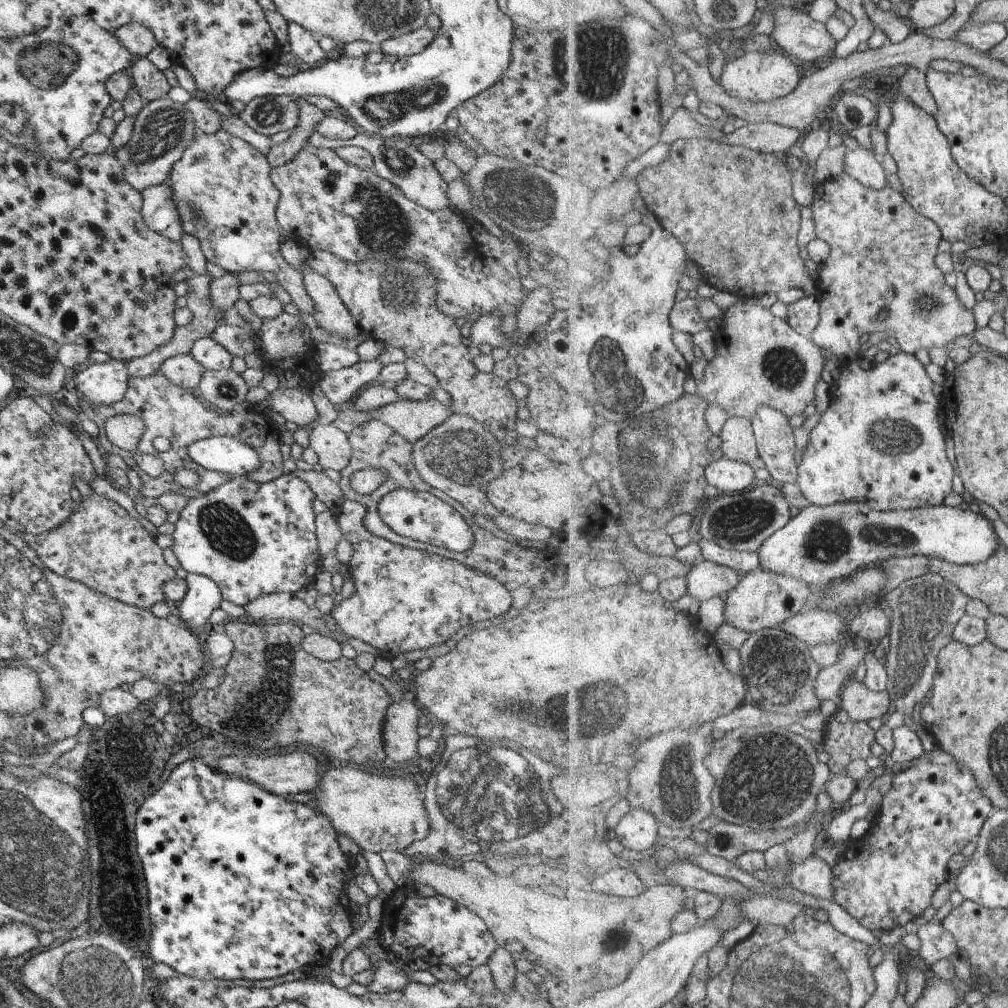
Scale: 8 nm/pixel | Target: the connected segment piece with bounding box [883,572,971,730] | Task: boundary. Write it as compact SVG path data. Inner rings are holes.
M933 572L891 586L884 594L883 603L891 612L889 650L887 658L883 659L889 676L885 691L892 701L887 720L889 728L895 730L902 727L905 718L915 712L917 704L925 702L938 669L938 654L953 640L952 634L957 623L967 614L966 608L970 600L971 597L955 583Z

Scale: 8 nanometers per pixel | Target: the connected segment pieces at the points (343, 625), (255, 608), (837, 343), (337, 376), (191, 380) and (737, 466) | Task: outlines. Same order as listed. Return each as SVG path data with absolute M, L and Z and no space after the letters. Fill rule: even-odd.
M343 499L333 510L333 516L339 527L342 538L351 544L353 554L347 564L352 576L354 592L349 600L342 600L330 610L336 626L347 637L357 638L371 648L385 654L390 659L397 654L415 649L425 650L431 646L449 641L455 632L464 626L474 625L491 620L499 614L509 612L511 595L505 584L492 576L478 570L467 568L464 564L446 559L435 553L420 551L398 544L371 534L363 524L366 515L365 507L357 501Z
M271 593L258 596L242 606L248 621L252 622L302 622L315 633L327 635L337 642L338 639L328 633L322 614L315 608L308 608L303 601L289 593Z
M844 170L839 176L826 180L823 184L819 184L811 208L815 223L815 233L823 240L826 240L831 247L829 258L819 267L819 280L817 280L818 292L816 296L819 297L821 303L820 325L812 336L816 344L823 350L828 350L838 359L847 358L854 360L858 353L857 348L868 335L873 334L874 331L890 330L890 332L893 332L893 336L897 339L897 342L899 342L900 350L914 353L917 350L921 350L921 348L925 348L926 350L931 347L950 348L955 338L963 335L972 336L978 329L978 322L976 321L974 311L970 311L962 305L962 302L957 296L956 289L951 288L947 284L945 273L939 270L939 265L936 262L939 254L939 244L944 239L941 227L932 218L927 218L918 210L915 210L914 206L911 206L911 203L907 202L903 194L896 192L889 186L880 191L872 189Z
M377 359L374 361L359 360L349 368L321 373L318 385L321 391L328 394L332 405L341 404L352 399L355 392L367 382L371 384L377 378L381 367Z
M190 354L170 357L162 363L157 372L169 382L183 390L196 388L201 375L206 371Z
M722 456L713 461L706 468L706 479L720 494L740 493L758 483L755 468L750 464L733 460L731 456Z

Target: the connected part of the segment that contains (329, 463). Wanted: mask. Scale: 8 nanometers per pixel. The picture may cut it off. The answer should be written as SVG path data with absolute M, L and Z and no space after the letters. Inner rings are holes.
M332 424L317 425L308 432L309 447L317 455L318 463L325 470L340 470L349 462L351 456L348 435Z

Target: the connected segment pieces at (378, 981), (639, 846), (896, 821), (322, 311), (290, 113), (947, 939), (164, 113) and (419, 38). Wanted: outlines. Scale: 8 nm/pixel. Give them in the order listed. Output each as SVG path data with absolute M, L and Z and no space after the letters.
M382 957L373 960L375 967L373 980L367 986L359 983L350 983L344 989L352 995L361 996L361 993L387 994L393 991L403 990L410 982L405 969L396 967L395 964L388 964Z
M631 809L619 822L616 838L625 848L645 852L661 843L660 822L643 809Z
M956 760L949 765L938 765L927 761L921 761L917 766L912 766L906 771L895 774L892 786L883 798L880 808L879 819L872 826L867 835L859 839L853 840L845 852L837 860L833 867L834 877L834 902L839 904L849 915L851 915L859 924L864 926L870 932L881 930L882 932L893 930L898 926L905 926L906 923L920 917L931 904L933 904L933 894L935 890L948 879L953 879L951 874L951 858L955 854L961 854L961 850L977 841L983 827L988 821L989 816L995 811L995 806L991 799L986 795L986 792L978 785L978 780L975 778L974 772L969 767L962 767Z
M306 262L302 263L300 270L303 286L314 304L312 318L317 326L326 332L340 334L344 339L361 336L363 332L337 296L333 285L309 269Z
M267 95L252 98L238 117L256 133L272 136L282 130L291 130L297 124L299 107L290 95Z
M931 922L923 925L918 932L920 948L918 961L927 971L939 960L953 956L958 949L955 934L944 927L944 923Z
M167 96L144 102L134 116L133 130L127 142L115 150L123 167L123 178L138 191L167 182L172 164L181 158L183 149L189 146L197 131L191 113L183 104L171 101Z
M425 26L415 29L407 34L396 35L390 39L385 39L380 44L380 50L385 55L391 57L408 57L423 50L436 35L436 32L428 30Z

